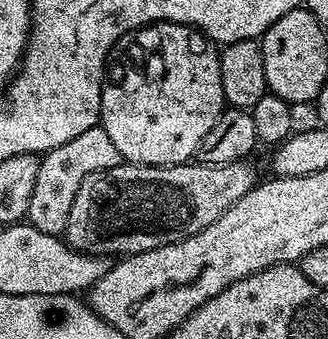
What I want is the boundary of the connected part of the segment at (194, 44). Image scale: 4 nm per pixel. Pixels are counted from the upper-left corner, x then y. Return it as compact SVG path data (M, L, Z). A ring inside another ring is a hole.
M156 22L127 32L111 47L103 74L99 118L105 134L113 138L113 146L117 146L124 161L133 164L188 163L224 111L219 52L216 45L194 27Z

